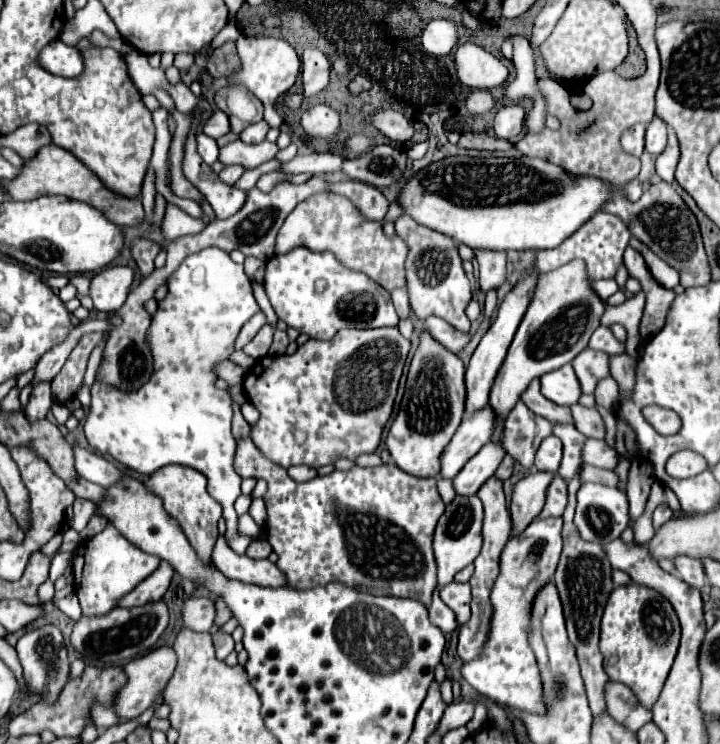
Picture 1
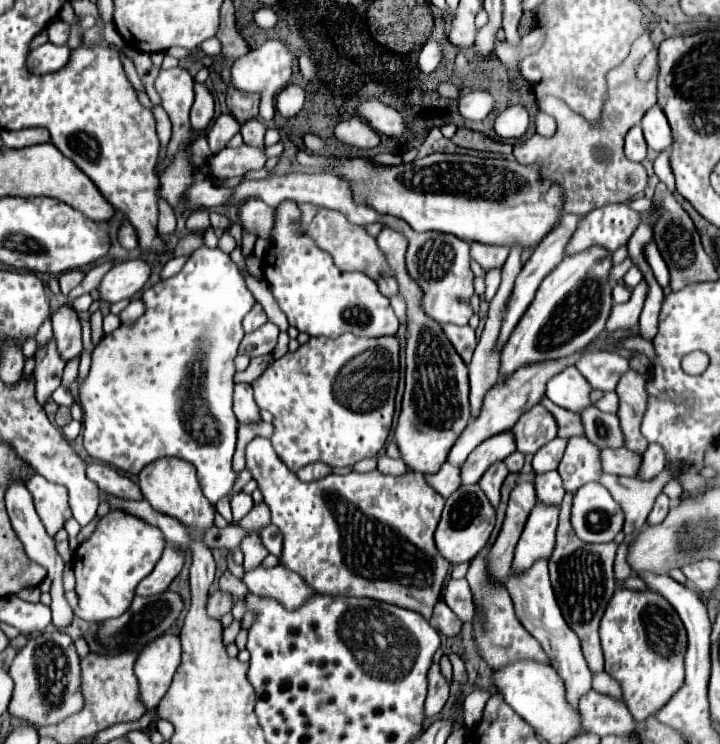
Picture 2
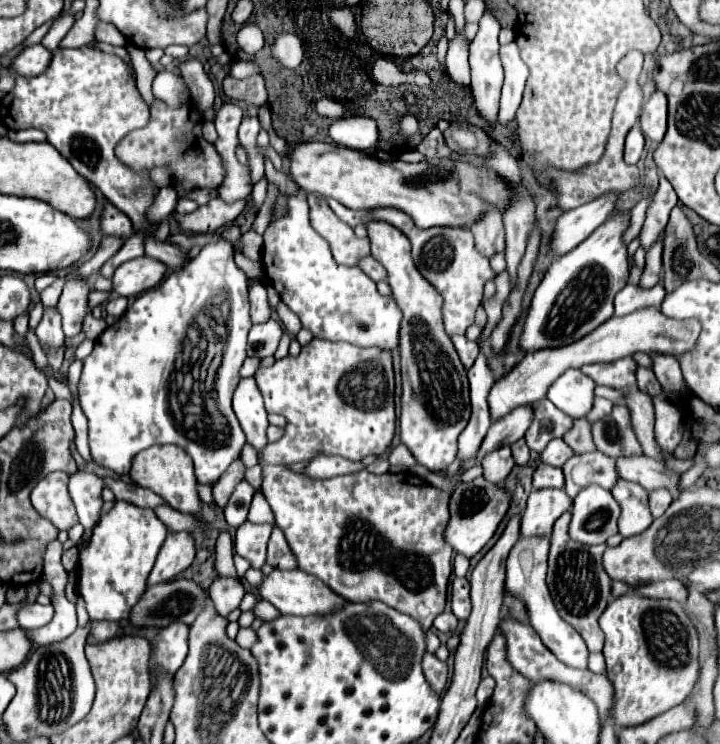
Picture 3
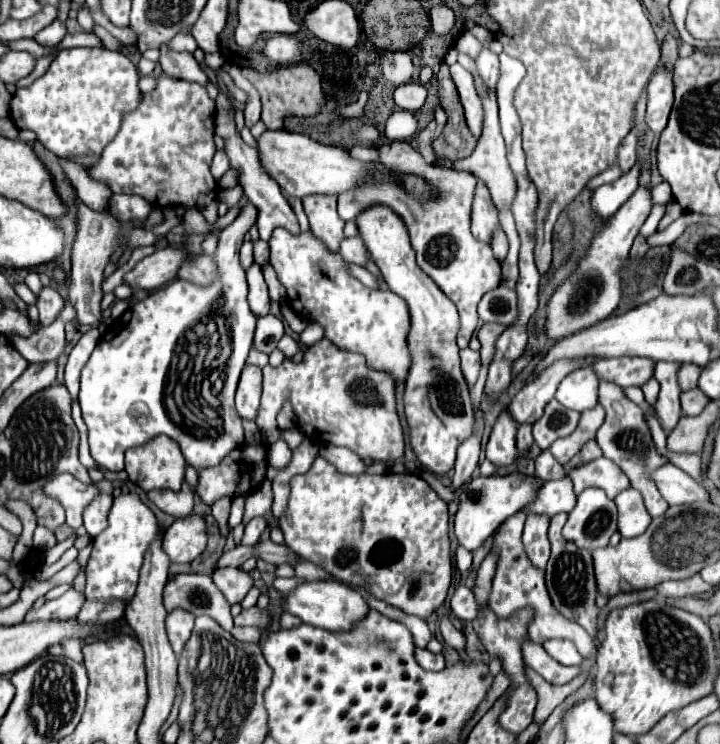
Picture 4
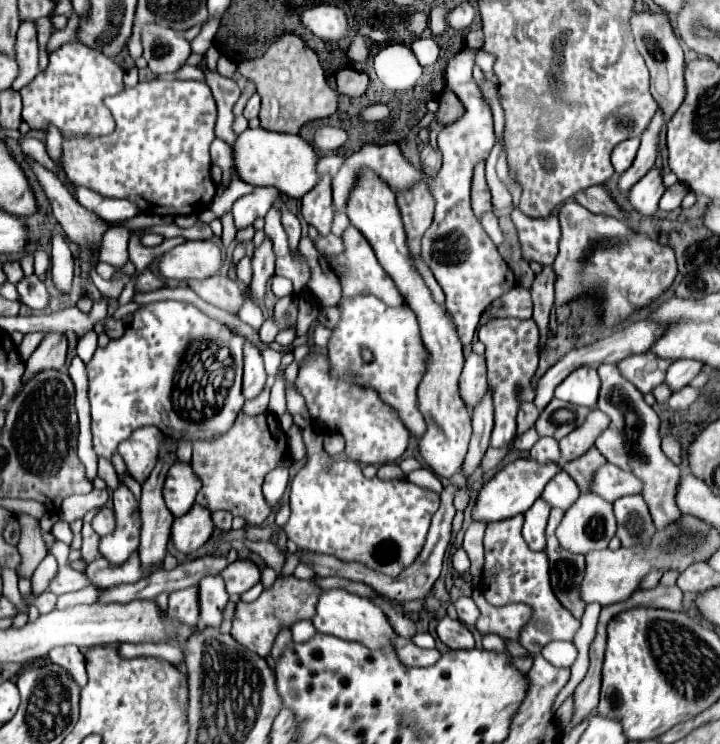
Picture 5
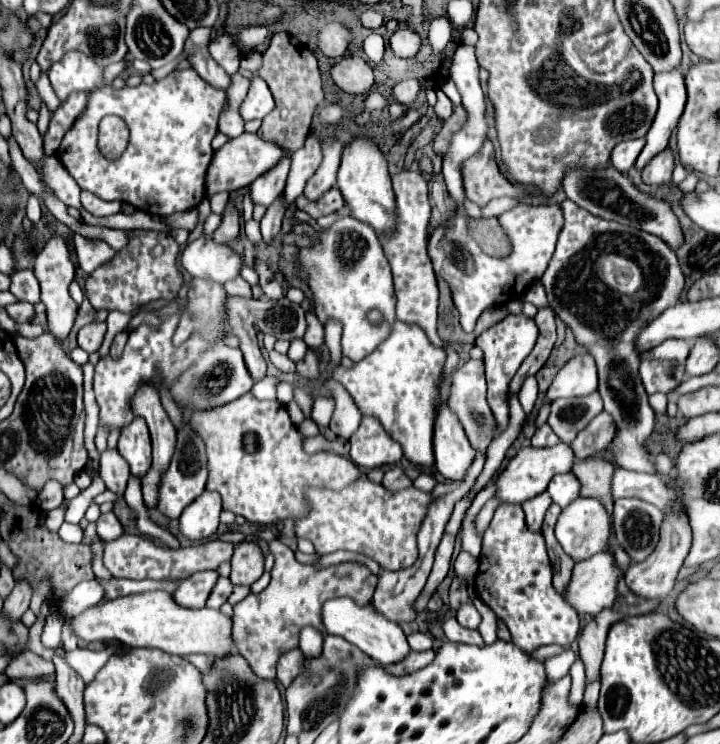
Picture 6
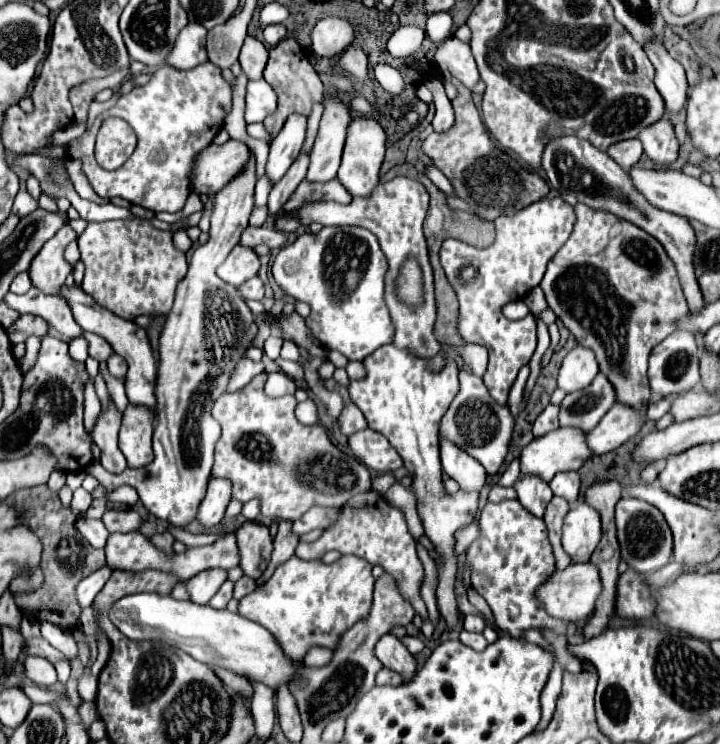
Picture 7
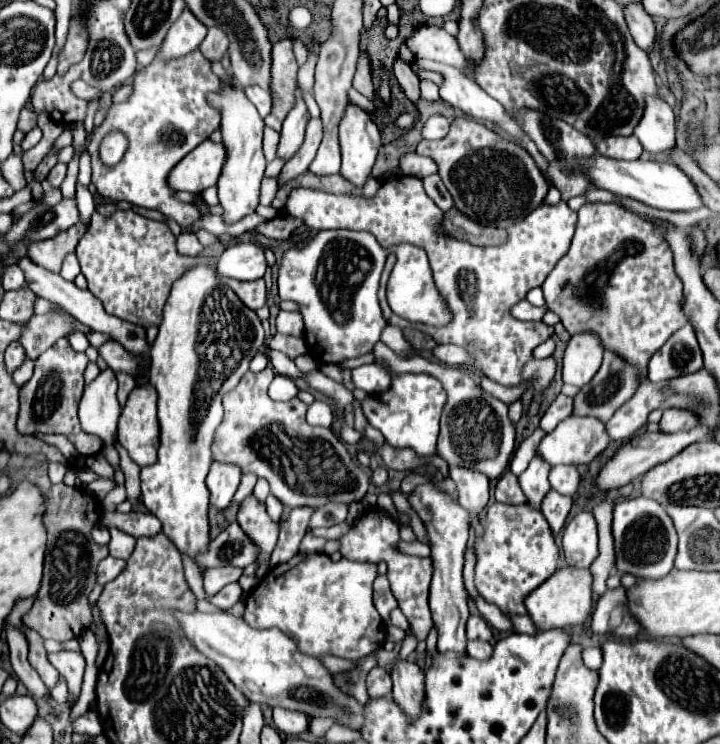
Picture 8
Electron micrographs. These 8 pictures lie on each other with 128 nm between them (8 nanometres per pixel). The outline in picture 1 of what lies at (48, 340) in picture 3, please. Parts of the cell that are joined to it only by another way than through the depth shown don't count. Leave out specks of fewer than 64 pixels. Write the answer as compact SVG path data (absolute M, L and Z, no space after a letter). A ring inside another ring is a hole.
M38 382L32 388L32 396L30 396L30 402L26 406L26 416L30 420L42 420L42 418L46 418L52 402L54 400L52 400L50 382Z

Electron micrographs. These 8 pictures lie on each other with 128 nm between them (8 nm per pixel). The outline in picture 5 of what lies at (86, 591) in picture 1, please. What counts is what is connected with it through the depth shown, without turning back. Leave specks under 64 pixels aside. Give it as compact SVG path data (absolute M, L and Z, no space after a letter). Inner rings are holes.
M120 484L114 490L112 500L114 500L114 512L116 512L116 530L110 536L104 536L100 540L100 552L112 566L118 566L118 564L124 564L128 560L128 556L138 550L138 544L140 544L140 514L136 512L138 502L136 502L134 494L126 488L126 484Z

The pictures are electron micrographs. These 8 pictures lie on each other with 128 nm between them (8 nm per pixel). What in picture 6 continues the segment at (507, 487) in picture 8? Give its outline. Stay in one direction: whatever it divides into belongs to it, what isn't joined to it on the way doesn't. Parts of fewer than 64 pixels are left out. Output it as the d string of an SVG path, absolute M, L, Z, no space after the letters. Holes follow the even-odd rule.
M494 496L494 498L490 498L484 506L482 506L482 510L480 510L480 514L478 514L478 520L476 520L476 528L478 528L478 532L482 534L482 530L484 530L484 526L488 526L490 524L490 518L492 518L492 514L494 514L494 510L500 506L500 500Z

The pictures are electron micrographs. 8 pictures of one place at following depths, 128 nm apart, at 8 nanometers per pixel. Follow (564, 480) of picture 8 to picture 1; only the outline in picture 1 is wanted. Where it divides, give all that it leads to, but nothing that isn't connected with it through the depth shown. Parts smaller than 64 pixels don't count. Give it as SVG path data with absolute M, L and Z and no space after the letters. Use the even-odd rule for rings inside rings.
M536 518L524 534L508 540L500 558L500 576L492 588L494 616L490 624L490 636L480 658L462 666L462 678L480 694L496 700L502 706L510 706L530 714L544 714L542 678L536 664L536 656L528 644L528 610L532 600L544 582L550 582L562 552L562 518Z

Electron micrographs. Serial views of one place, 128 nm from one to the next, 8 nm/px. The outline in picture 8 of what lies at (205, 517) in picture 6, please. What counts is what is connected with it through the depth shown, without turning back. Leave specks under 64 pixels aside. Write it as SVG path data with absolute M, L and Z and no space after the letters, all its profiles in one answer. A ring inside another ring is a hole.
M212 462L210 474L206 478L208 490L210 490L210 504L216 506L218 510L228 508L232 502L232 496L240 484L240 468L236 464L226 464L226 462Z

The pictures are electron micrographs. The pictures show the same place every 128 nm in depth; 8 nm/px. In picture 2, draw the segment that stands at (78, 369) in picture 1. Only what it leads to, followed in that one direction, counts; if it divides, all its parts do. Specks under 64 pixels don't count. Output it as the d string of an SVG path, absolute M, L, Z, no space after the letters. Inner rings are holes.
M70 360L70 362L66 364L66 368L64 368L62 384L64 384L64 386L70 386L76 376L78 376L78 360Z

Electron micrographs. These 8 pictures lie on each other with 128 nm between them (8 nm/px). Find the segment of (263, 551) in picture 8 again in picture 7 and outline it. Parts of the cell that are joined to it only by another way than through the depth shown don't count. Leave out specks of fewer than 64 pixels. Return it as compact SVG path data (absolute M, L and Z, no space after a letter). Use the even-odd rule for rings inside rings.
M246 520L236 530L236 536L240 548L240 568L246 576L258 580L272 554L272 536L268 532L268 526Z

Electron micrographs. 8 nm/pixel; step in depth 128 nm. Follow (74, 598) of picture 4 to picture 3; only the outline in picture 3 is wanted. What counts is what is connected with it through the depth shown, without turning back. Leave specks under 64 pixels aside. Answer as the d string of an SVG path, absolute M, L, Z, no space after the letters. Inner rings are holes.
M38 602L34 604L28 604L24 606L20 612L18 612L18 624L26 630L34 630L34 628L42 628L46 626L54 616L54 606L48 604L48 606L42 606Z

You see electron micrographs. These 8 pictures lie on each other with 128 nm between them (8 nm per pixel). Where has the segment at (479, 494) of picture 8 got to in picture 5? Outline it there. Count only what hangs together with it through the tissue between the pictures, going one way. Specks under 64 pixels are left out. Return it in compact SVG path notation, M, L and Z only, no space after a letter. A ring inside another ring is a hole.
M360 168L360 172L356 176L356 184L346 202L346 216L368 238L368 242L372 244L372 248L376 252L378 262L388 272L388 276L396 282L400 294L406 296L406 302L410 304L410 308L414 310L414 314L418 318L422 342L424 342L426 350L430 352L428 370L418 386L418 392L428 394L426 416L430 416L430 420L434 420L440 426L440 430L444 432L444 436L448 438L446 448L432 448L432 450L424 452L422 458L434 470L434 474L438 474L442 478L450 478L456 472L460 472L466 450L468 450L470 434L472 434L470 412L468 412L468 408L464 408L464 402L460 400L460 394L458 394L458 378L462 372L464 354L462 354L460 338L456 334L456 326L454 326L452 318L448 316L446 306L436 304L432 300L432 294L428 292L422 276L416 272L416 268L412 264L412 256L406 248L406 232L404 232L400 210L396 204L396 194L376 172L372 172L368 168Z

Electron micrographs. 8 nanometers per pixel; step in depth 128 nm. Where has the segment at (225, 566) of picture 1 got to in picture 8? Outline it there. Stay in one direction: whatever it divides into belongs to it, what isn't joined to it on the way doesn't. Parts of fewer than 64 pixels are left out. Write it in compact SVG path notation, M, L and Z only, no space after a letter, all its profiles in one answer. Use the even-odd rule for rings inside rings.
M396 660L392 666L394 702L410 718L416 720L424 710L424 672L414 662Z

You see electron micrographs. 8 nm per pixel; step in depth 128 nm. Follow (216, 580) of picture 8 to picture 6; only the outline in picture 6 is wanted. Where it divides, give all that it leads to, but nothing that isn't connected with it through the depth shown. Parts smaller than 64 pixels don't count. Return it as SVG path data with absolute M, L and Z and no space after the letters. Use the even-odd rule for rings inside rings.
M196 572L190 578L182 580L178 584L178 590L174 592L174 600L184 608L202 608L206 606L206 600L220 578L218 572Z

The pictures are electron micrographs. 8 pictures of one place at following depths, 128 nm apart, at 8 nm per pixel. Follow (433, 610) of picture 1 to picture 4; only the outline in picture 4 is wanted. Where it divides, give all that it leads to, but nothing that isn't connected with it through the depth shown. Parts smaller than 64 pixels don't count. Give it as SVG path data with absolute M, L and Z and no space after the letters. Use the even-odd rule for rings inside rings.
M442 620L440 622L440 634L442 634L442 638L444 638L444 642L448 644L448 646L452 646L454 650L458 650L458 652L464 652L464 648L466 648L466 638L464 638L464 634L460 632L460 630L456 630L454 626L452 626L452 622L450 620Z

